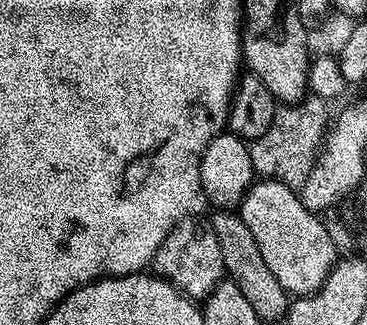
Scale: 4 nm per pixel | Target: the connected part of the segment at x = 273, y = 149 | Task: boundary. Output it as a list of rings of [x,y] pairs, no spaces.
[[[311,95],[298,105],[276,108],[273,127],[269,127],[263,137],[257,138],[249,145],[256,174],[269,181],[285,183],[285,187],[290,189],[300,190],[305,179],[309,179],[309,171],[313,171],[321,142],[329,129],[327,107],[329,105],[326,100],[319,100]]]

